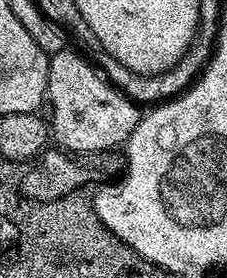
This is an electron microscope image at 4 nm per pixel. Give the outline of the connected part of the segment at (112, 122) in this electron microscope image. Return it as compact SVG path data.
M69 47L58 51L58 55L48 58L48 92L46 94L47 104L52 104L52 117L50 116L50 133L55 144L61 150L72 153L102 152L104 150L115 150L123 146L138 127L142 116L142 109L137 102L125 97L119 89L113 87L98 72L97 66L91 60L79 57Z

